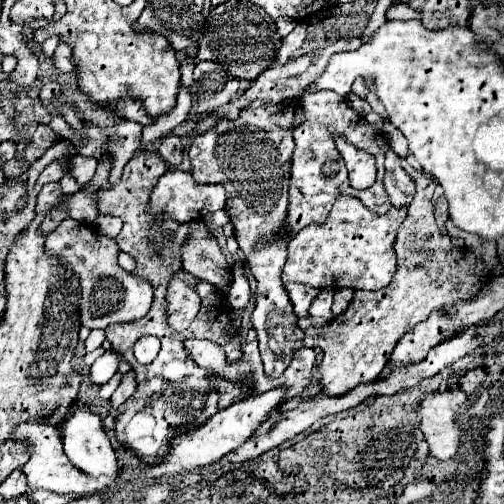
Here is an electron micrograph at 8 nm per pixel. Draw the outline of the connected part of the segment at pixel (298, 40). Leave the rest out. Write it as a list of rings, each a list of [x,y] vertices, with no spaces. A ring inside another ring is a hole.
[[[298,23],[296,29],[282,39],[282,47],[278,51],[278,61],[280,63],[288,63],[292,59],[292,55],[296,53],[294,49],[300,49],[302,47],[304,37],[306,37],[306,25],[304,23]]]

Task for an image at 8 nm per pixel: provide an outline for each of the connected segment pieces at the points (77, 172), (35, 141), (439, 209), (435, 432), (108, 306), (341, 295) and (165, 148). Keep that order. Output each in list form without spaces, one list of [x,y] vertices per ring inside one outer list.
[[[74,155],[72,157],[72,163],[70,163],[70,173],[74,175],[74,179],[80,183],[80,185],[86,185],[94,171],[96,171],[96,165],[98,161],[94,157],[84,157],[84,155]]]
[[[40,123],[40,125],[36,127],[34,135],[32,135],[31,142],[27,145],[23,153],[23,159],[29,162],[29,164],[33,164],[60,139],[61,137],[56,135],[48,125],[42,125],[42,123]]]
[[[440,197],[436,203],[436,223],[440,225],[442,233],[446,233],[446,229],[444,229],[446,219],[448,219],[448,201],[446,201],[446,197]]]
[[[450,389],[450,391],[436,391],[426,395],[420,403],[418,403],[418,415],[420,415],[420,429],[424,433],[424,439],[430,447],[430,455],[434,455],[436,459],[450,459],[454,457],[454,453],[458,451],[458,443],[460,443],[460,431],[456,425],[456,417],[460,411],[464,411],[468,405],[468,395],[462,389]]]
[[[64,219],[46,239],[46,253],[68,261],[68,265],[76,271],[82,285],[82,305],[80,305],[80,321],[88,329],[106,329],[114,323],[136,321],[144,317],[150,309],[152,289],[140,277],[124,271],[118,265],[118,245],[114,239],[104,237],[96,227],[86,225],[76,219]]]
[[[338,289],[336,293],[334,293],[334,303],[332,303],[332,313],[334,316],[340,315],[346,310],[346,307],[350,305],[350,301],[352,301],[352,289]]]
[[[170,135],[164,139],[164,143],[160,145],[158,153],[164,157],[166,163],[170,165],[180,165],[182,163],[182,145],[180,145],[180,137]]]

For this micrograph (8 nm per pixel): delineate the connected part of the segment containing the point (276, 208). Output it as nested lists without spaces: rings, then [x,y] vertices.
[[[300,99],[280,103],[248,103],[238,119],[220,119],[206,133],[194,137],[188,151],[192,163],[192,177],[196,183],[222,185],[226,191],[226,213],[234,227],[234,237],[248,259],[250,273],[258,281],[256,307],[252,323],[258,333],[258,347],[264,363],[264,373],[270,379],[280,377],[290,365],[294,349],[302,347],[302,329],[296,325],[298,317],[292,311],[286,289],[282,287],[280,271],[286,261],[288,237],[284,237],[284,219],[288,205],[290,161],[294,151],[292,129],[304,121]]]

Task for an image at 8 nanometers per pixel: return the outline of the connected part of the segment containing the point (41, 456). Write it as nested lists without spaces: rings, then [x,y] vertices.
[[[22,423],[18,427],[18,433],[14,433],[14,439],[22,439],[30,445],[30,459],[22,467],[22,471],[28,477],[28,487],[30,489],[48,489],[48,491],[54,491],[54,493],[68,493],[68,495],[74,495],[74,497],[86,497],[86,495],[94,495],[102,489],[114,489],[116,487],[116,479],[112,479],[112,477],[92,479],[86,473],[82,473],[78,467],[74,467],[68,461],[68,457],[64,455],[60,431],[52,425]]]

